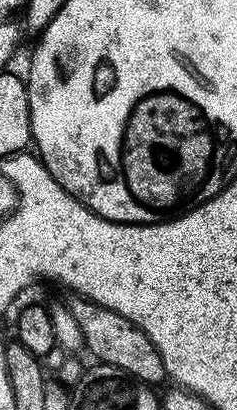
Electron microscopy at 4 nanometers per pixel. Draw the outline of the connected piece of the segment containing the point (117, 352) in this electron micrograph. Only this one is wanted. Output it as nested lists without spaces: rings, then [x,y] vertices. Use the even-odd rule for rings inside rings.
[[[78,294],[72,295],[66,301],[69,314],[81,326],[81,338],[83,347],[89,353],[95,355],[94,359],[100,364],[117,366],[117,370],[125,370],[134,380],[140,380],[142,384],[159,386],[162,380],[168,379],[165,370],[165,362],[161,362],[161,354],[157,354],[157,346],[149,342],[149,338],[129,318],[121,318],[117,310],[109,310],[109,306],[101,306],[89,298]]]

